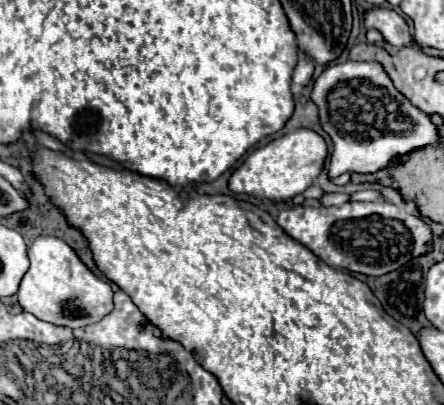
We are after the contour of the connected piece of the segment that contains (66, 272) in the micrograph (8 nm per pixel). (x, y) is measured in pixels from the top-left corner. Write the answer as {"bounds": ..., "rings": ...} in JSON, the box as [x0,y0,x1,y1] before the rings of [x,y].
{"bounds":[17,236,113,328],"rings":[[[39,236],[33,246],[29,246],[29,260],[31,268],[21,280],[17,292],[19,304],[25,312],[57,326],[81,328],[99,322],[113,310],[111,286],[99,280],[63,240],[55,236]]]}

